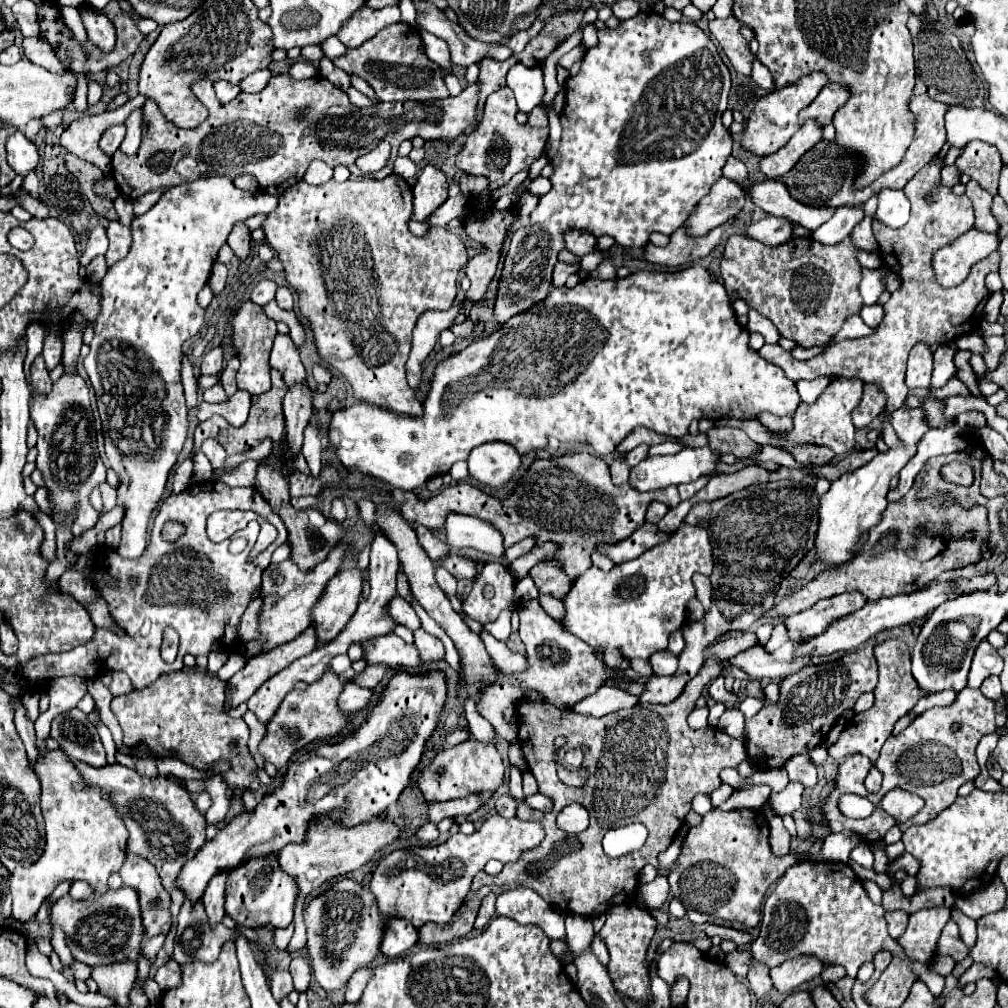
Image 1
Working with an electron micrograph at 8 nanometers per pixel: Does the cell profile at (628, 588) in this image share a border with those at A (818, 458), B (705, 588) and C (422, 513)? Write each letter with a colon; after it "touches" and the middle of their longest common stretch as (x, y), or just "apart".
A: apart
B: touches (693, 582)
C: touches (582, 573)

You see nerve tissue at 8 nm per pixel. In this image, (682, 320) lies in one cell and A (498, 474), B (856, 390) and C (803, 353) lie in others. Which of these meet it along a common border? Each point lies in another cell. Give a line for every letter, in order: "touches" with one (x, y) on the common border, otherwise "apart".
A: touches (495, 440)
B: touches (795, 408)
C: apart

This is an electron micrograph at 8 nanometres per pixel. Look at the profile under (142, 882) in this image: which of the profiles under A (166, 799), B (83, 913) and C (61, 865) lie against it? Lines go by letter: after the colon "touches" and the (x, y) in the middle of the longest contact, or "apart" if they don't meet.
A: touches (152, 866)
B: touches (140, 907)
C: touches (122, 861)

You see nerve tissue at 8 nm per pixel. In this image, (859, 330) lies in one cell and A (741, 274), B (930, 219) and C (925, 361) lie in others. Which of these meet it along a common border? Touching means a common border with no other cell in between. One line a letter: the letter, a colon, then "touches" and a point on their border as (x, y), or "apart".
A: touches (842, 324)
B: touches (854, 338)
C: apart

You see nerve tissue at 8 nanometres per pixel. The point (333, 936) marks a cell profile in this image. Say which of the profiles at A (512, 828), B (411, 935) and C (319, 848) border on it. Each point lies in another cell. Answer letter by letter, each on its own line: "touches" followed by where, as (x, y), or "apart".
A: touches (376, 904)
B: touches (381, 936)
C: touches (305, 923)

